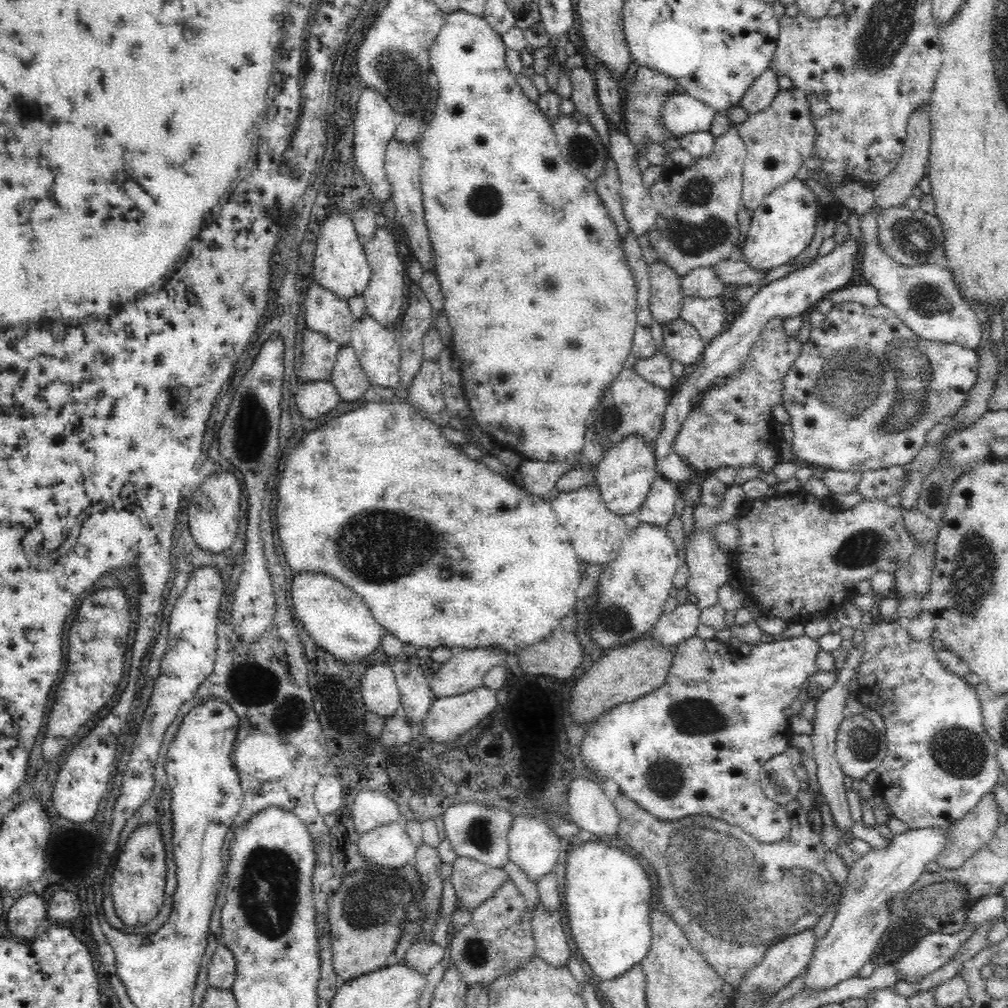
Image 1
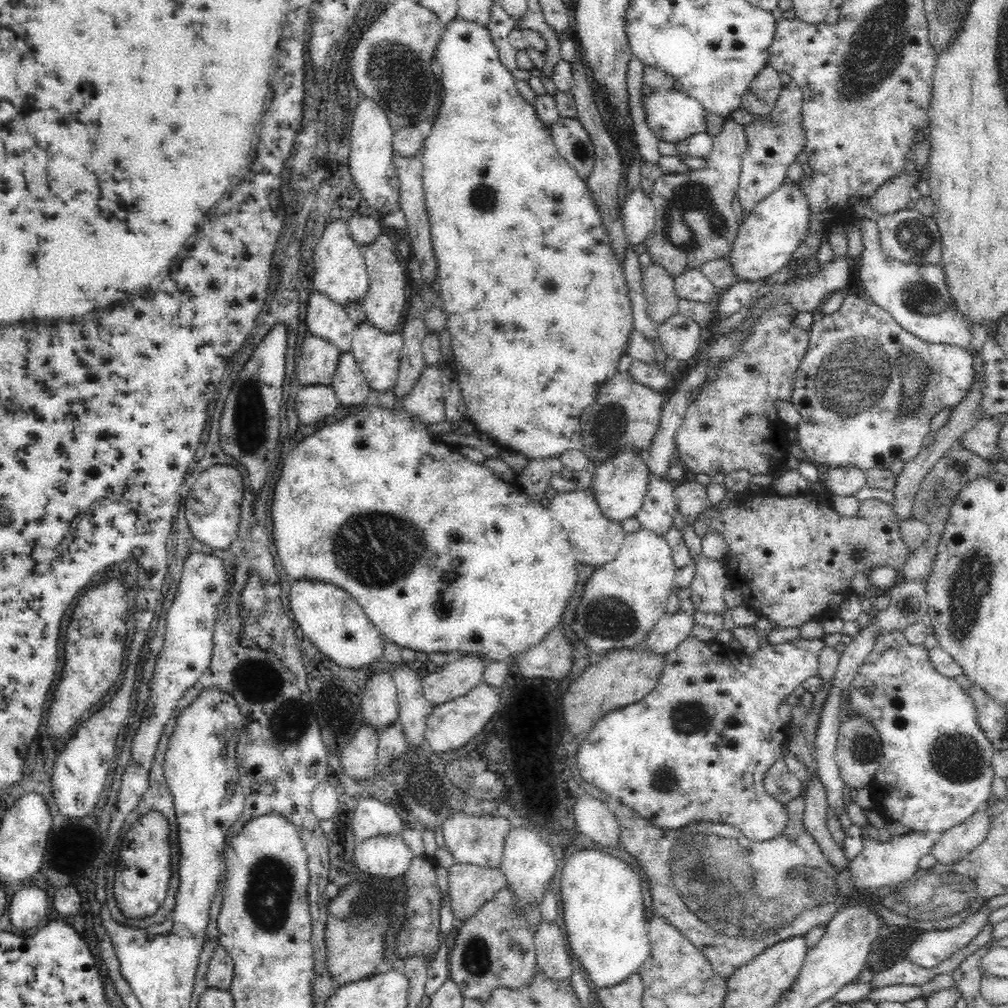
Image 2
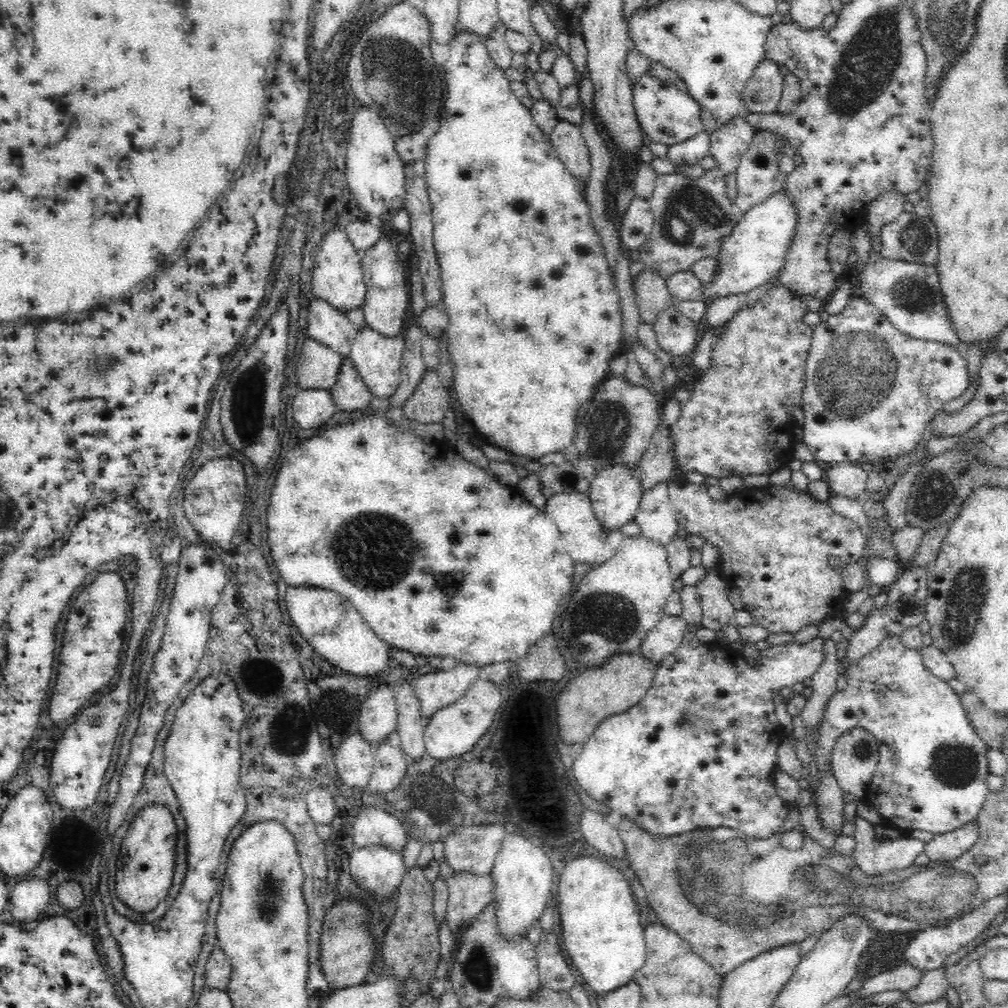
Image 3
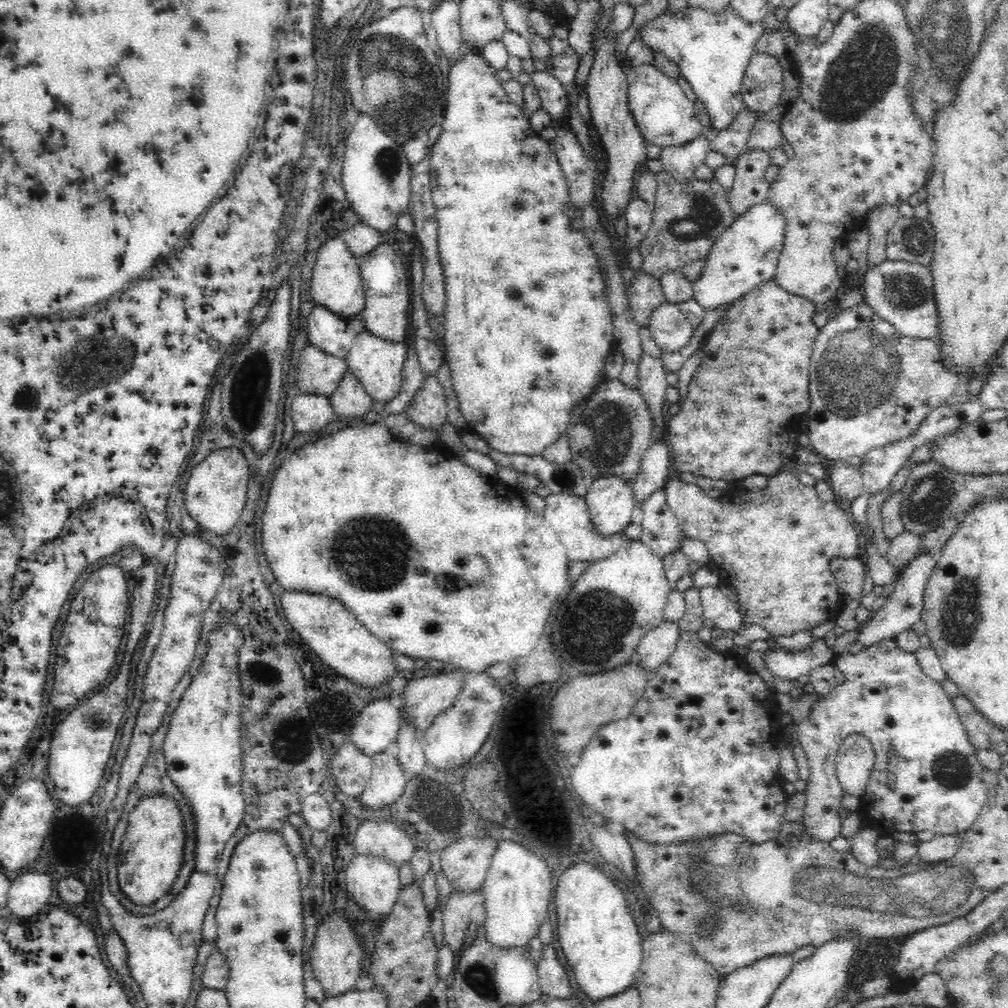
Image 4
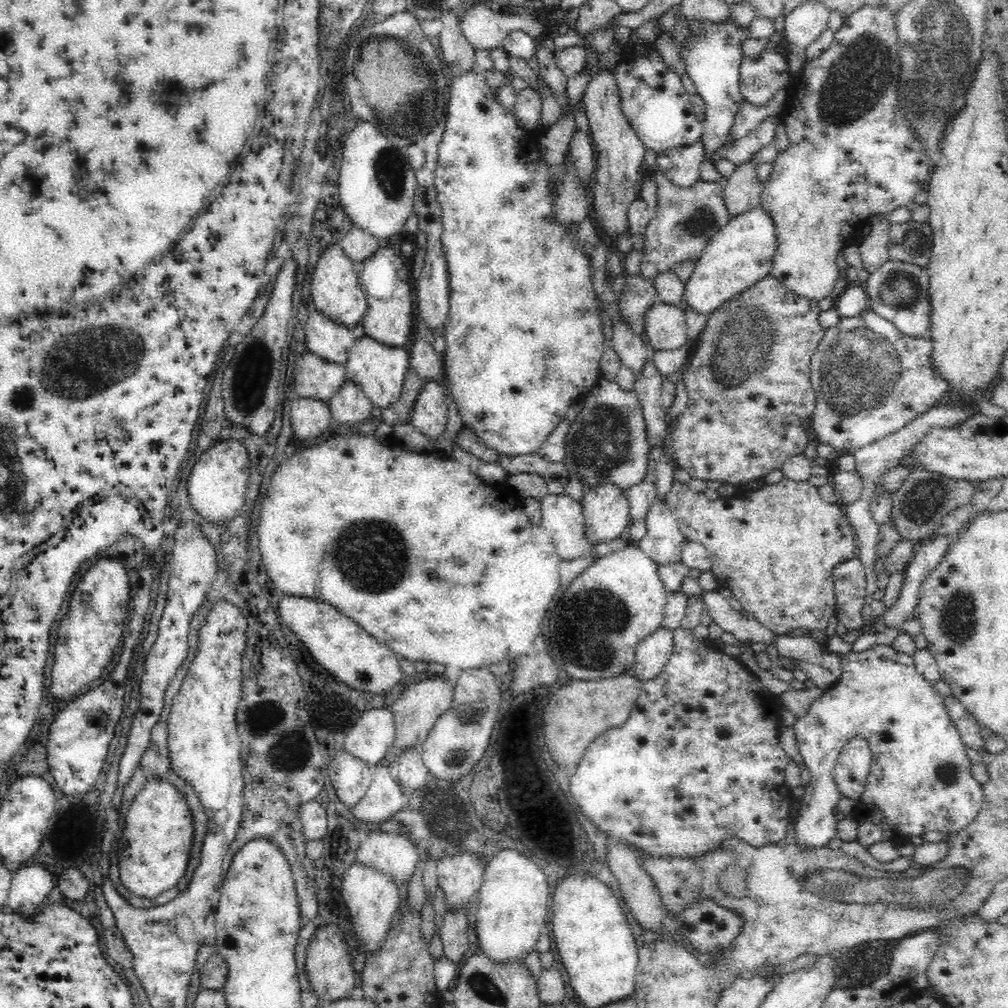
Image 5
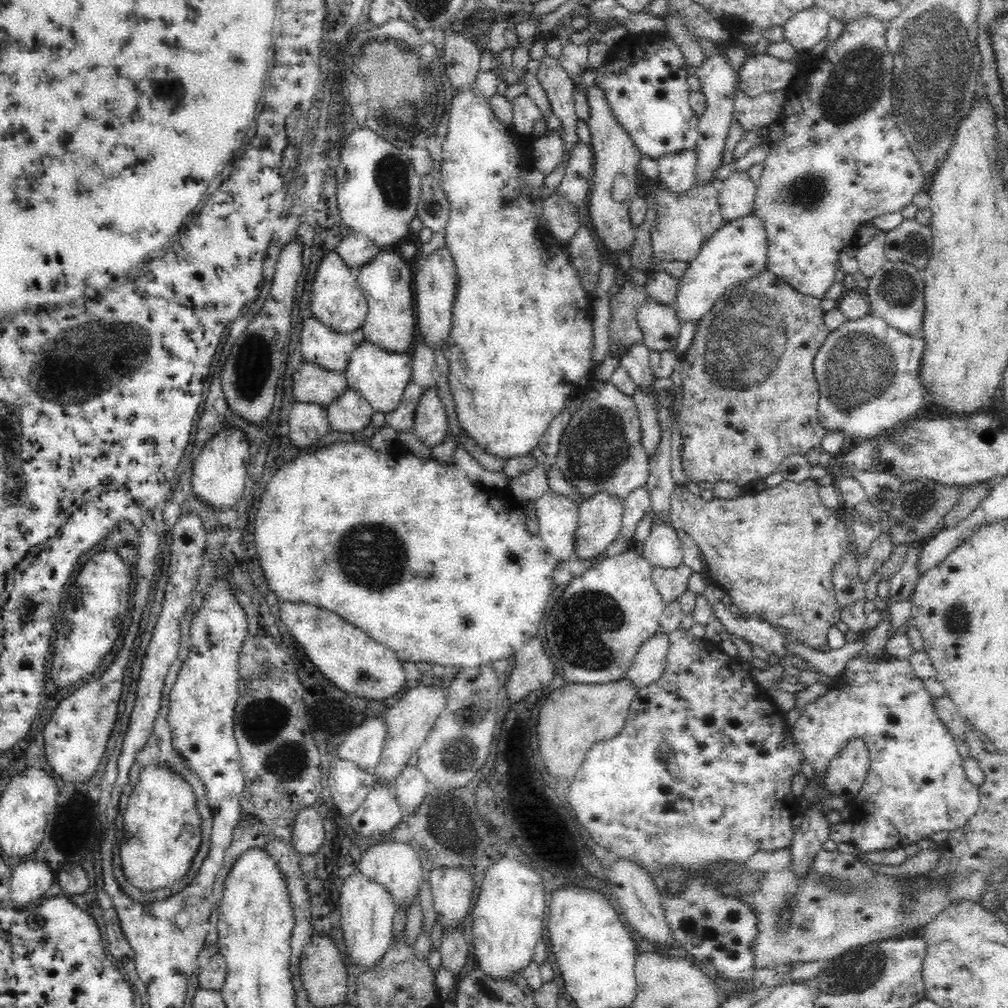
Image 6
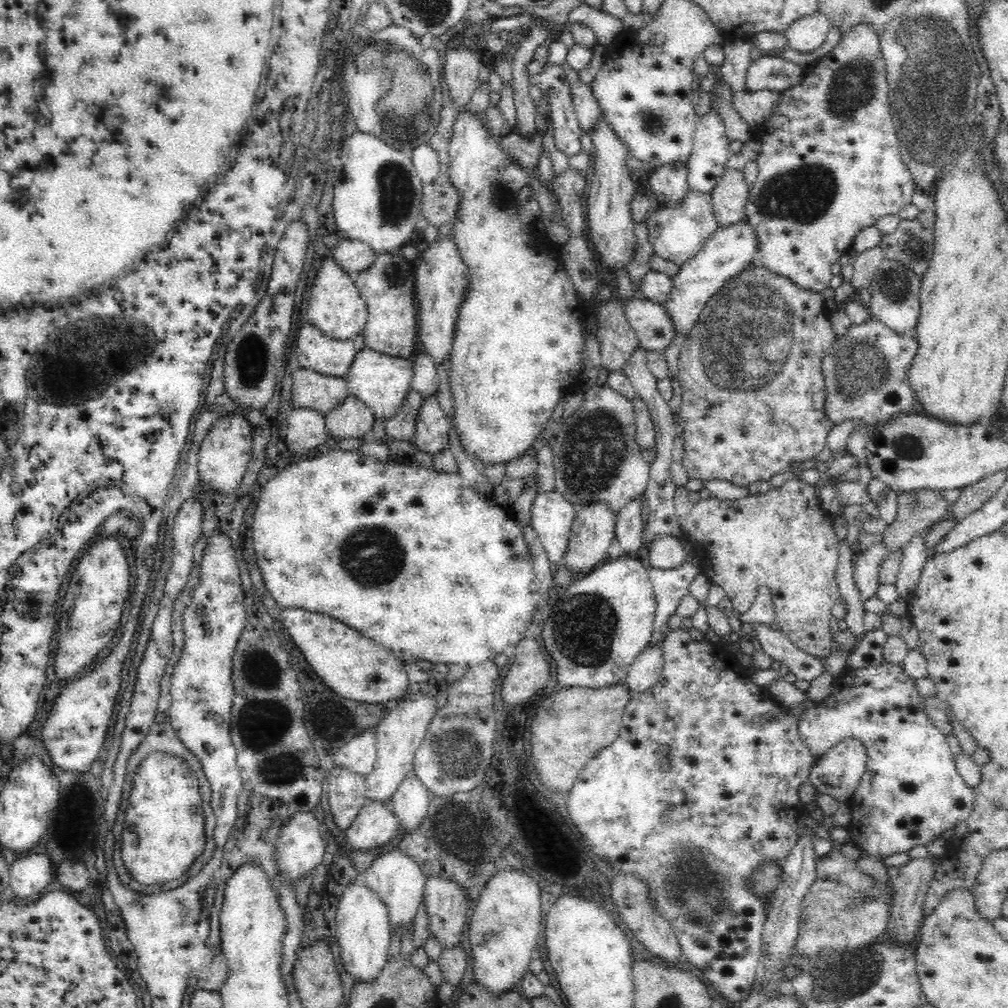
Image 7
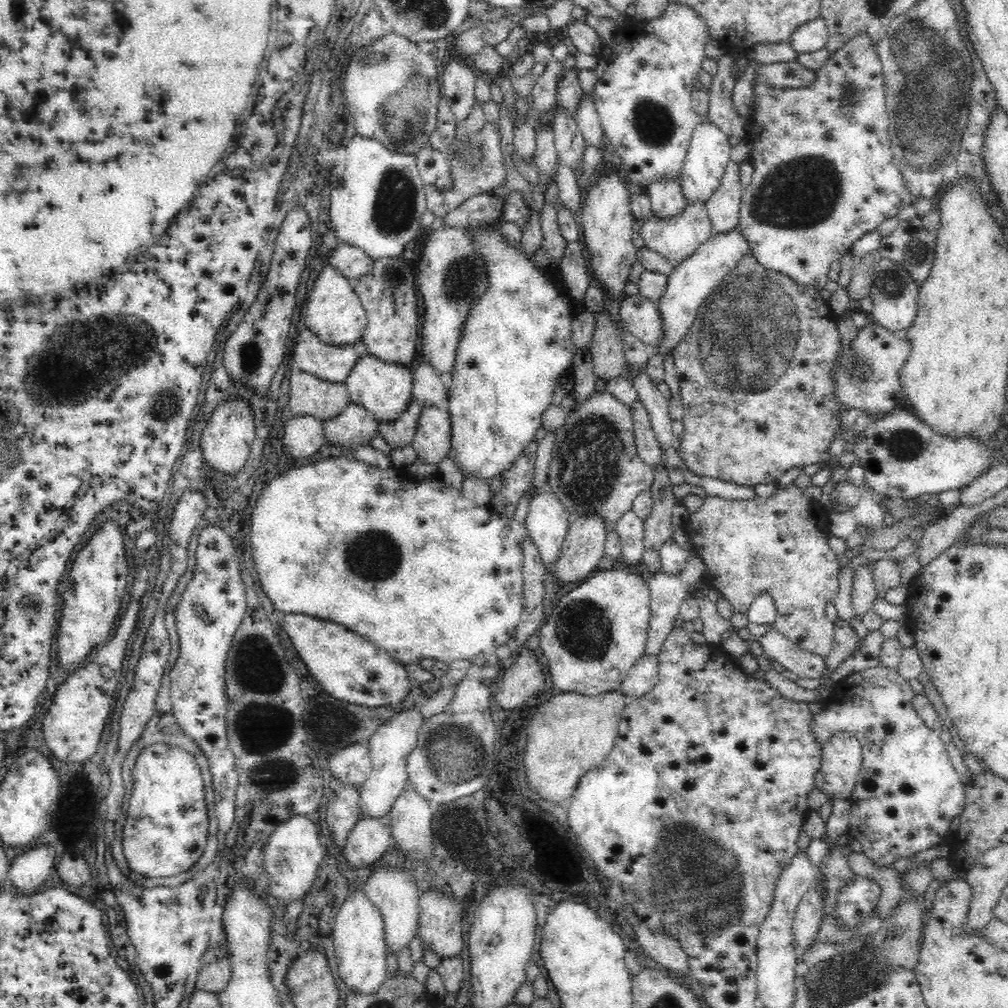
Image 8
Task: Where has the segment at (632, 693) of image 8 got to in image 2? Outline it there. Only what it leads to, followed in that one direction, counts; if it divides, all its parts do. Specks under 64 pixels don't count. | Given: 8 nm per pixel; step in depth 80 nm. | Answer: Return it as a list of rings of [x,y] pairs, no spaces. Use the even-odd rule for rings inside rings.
[[[682,609],[674,614],[663,614],[655,627],[647,634],[644,640],[646,648],[654,654],[666,654],[674,650],[686,637],[692,636],[694,613],[684,612]]]

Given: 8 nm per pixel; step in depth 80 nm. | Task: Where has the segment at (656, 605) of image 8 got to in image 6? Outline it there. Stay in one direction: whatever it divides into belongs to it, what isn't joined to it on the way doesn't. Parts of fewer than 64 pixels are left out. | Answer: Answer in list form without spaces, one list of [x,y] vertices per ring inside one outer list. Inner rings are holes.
[[[683,562],[674,567],[655,566],[652,569],[654,584],[658,587],[665,605],[672,600],[682,597],[688,590],[688,578],[692,574],[692,569]]]

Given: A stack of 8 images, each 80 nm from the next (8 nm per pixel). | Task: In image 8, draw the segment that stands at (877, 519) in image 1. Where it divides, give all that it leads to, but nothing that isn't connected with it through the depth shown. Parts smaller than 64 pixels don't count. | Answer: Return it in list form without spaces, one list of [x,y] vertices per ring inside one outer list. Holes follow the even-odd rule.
[[[791,482],[778,486],[768,497],[731,501],[708,495],[698,510],[689,511],[682,527],[706,565],[706,582],[722,592],[735,612],[745,613],[758,592],[765,590],[776,603],[774,628],[801,649],[825,658],[832,650],[836,627],[826,617],[826,608],[838,596],[841,565],[829,545],[831,536],[825,520],[818,519],[814,499],[804,495],[803,490]]]

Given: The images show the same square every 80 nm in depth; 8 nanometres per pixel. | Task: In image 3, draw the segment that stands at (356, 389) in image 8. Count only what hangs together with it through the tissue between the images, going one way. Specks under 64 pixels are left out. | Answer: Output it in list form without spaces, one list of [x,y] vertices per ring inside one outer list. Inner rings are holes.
[[[366,324],[357,330],[349,358],[360,373],[370,393],[376,397],[388,398],[394,394],[400,383],[400,368],[404,350],[405,341],[400,335],[386,337]]]

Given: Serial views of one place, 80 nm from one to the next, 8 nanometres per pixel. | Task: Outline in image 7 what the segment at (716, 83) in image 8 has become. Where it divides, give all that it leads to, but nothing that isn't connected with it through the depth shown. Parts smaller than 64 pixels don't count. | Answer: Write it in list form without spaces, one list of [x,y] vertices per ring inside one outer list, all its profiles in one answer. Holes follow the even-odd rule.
[[[724,81],[723,85],[718,87],[715,92],[717,92],[717,102],[719,102],[717,112],[722,117],[722,123],[726,126],[730,146],[736,141],[740,143],[746,142],[751,138],[752,128],[744,122],[740,117],[740,113],[732,107],[730,85]]]

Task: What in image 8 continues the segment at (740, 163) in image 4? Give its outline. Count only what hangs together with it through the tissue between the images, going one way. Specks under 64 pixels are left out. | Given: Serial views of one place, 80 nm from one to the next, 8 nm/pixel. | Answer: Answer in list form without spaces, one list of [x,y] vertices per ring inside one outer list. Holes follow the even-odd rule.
[[[730,161],[726,166],[720,186],[705,201],[708,216],[712,221],[713,234],[730,232],[739,225],[739,212],[743,193],[740,167]]]

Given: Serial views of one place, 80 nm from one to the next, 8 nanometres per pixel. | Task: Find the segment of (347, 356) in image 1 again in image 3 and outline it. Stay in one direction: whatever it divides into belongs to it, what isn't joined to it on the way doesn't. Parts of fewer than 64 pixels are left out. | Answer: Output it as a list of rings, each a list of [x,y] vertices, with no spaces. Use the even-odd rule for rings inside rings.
[[[349,357],[343,358],[337,382],[331,392],[337,408],[344,412],[369,407],[373,397]]]

